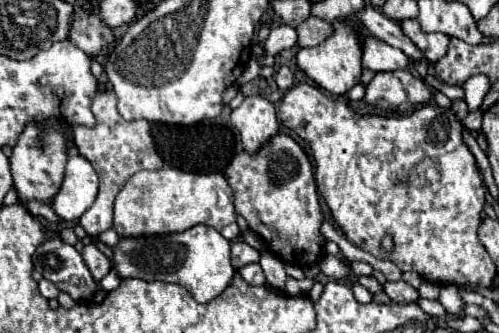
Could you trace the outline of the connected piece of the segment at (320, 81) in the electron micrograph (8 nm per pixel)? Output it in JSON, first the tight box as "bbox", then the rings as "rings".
{"bbox":[296,22,362,96],"rings":[[[350,22],[338,26],[336,32],[324,44],[314,48],[300,48],[296,52],[296,64],[308,78],[312,78],[318,86],[328,90],[330,94],[338,96],[346,94],[356,82],[360,82],[362,76],[362,52],[360,52],[358,30]]]}

